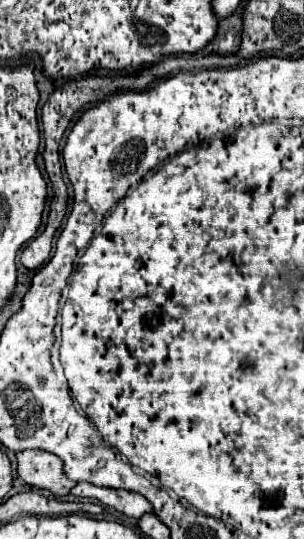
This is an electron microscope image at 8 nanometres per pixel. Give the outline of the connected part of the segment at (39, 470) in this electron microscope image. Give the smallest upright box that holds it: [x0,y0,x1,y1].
[18,450,74,496]

